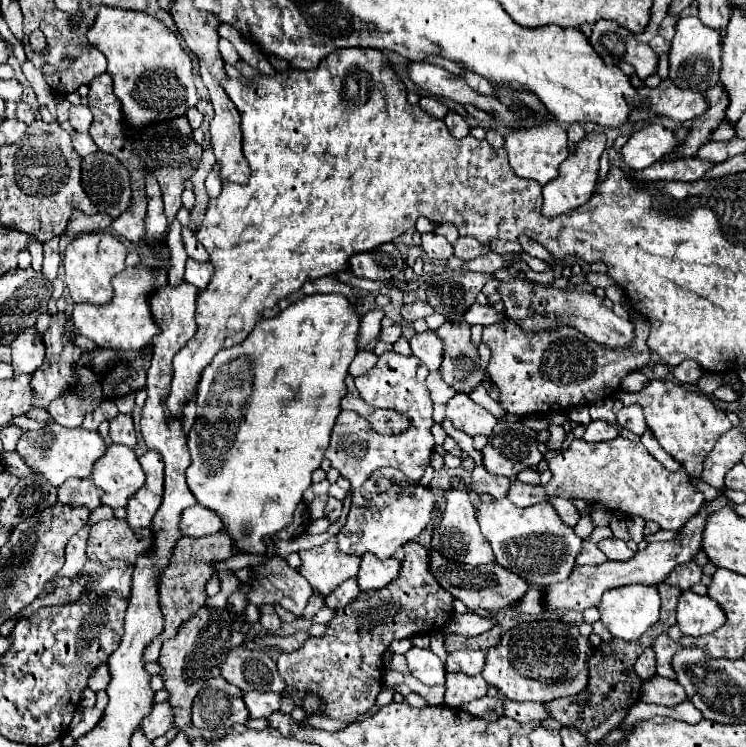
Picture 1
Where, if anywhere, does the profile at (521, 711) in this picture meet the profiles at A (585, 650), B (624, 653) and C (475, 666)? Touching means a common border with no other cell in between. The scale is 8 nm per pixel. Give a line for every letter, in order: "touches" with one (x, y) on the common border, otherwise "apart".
A: touches (522, 701)
B: touches (545, 710)
C: apart

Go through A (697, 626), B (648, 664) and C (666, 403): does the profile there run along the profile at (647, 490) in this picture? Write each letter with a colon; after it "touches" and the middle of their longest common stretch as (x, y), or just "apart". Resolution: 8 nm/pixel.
A: apart
B: apart
C: touches (686, 472)

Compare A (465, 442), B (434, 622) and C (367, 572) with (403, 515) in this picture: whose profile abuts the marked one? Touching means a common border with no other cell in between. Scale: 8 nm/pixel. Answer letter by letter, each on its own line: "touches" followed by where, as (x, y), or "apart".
A: apart
B: touches (408, 542)
C: touches (376, 556)

